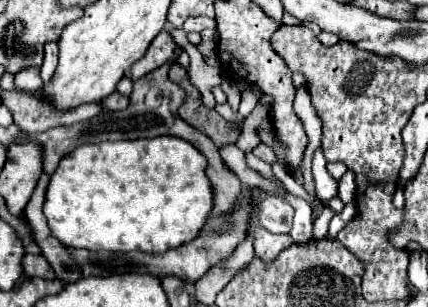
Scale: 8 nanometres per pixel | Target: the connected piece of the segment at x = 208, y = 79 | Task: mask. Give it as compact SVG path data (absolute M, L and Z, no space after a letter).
M172 29L169 31L174 41L182 47L190 58L190 69L188 78L191 83L202 94L203 104L208 109L213 109L216 105L211 89L220 85L226 78L226 74L221 67L212 67L204 62L203 55L197 47L188 41L187 34L183 29Z

